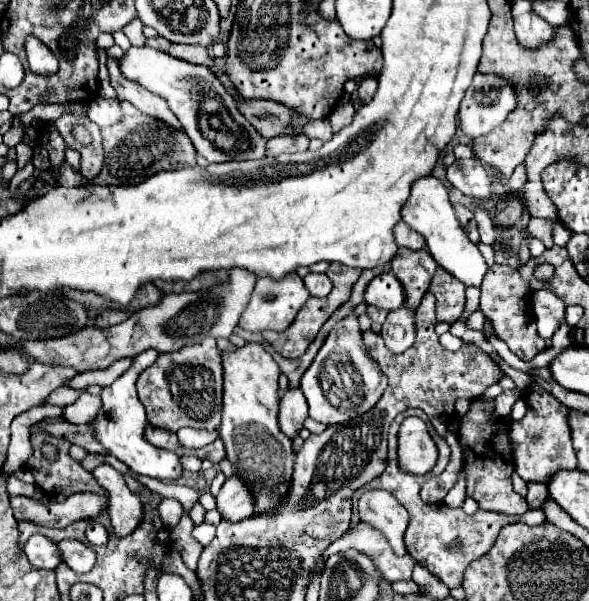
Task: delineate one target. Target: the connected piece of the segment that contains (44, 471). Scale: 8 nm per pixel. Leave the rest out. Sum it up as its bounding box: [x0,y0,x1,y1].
[26,431,106,495]

